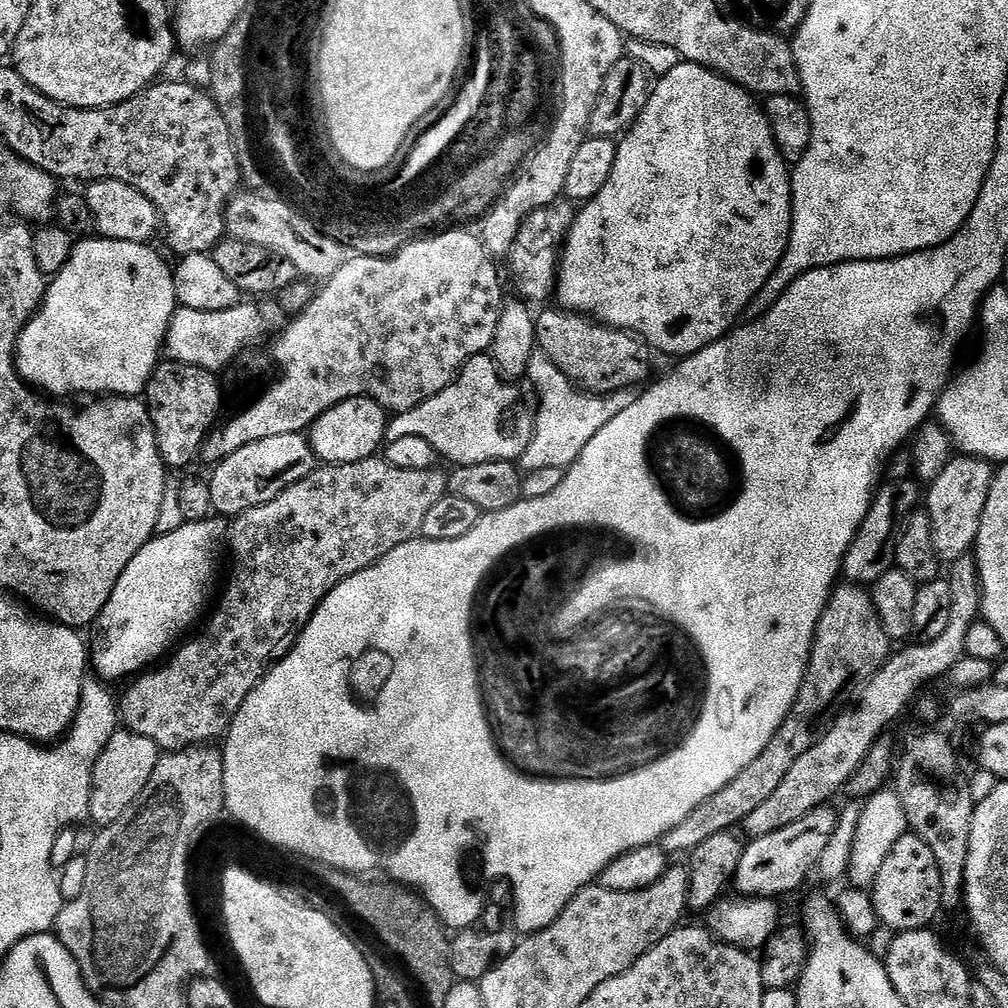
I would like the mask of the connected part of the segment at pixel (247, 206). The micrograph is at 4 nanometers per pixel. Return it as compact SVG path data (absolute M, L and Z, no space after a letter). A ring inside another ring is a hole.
M241 190L228 203L227 235L238 242L254 242L254 246L266 246L266 250L276 252L294 262L301 277L309 276L304 278L323 282L341 269L348 258L347 251L343 244L326 235L322 229L311 223L299 207L297 208L291 208L286 201L275 200L272 196L259 196L256 192Z

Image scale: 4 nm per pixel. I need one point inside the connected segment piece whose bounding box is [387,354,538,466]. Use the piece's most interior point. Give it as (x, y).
(482, 416)

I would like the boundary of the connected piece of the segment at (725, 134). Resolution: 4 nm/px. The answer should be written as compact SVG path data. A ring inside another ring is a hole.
M676 62L657 84L655 81L651 85L648 101L640 115L616 145L614 171L610 173L606 186L602 186L602 190L598 190L598 194L594 194L594 198L581 207L584 209L576 217L571 217L559 254L559 271L556 274L554 300L561 309L579 312L581 316L591 316L593 320L609 324L611 328L621 328L623 332L633 333L649 349L657 353L665 352L668 356L676 356L675 358L687 358L695 352L701 352L737 327L741 319L739 316L743 317L747 313L748 303L752 301L754 294L758 294L758 290L762 290L762 286L766 286L770 274L774 274L778 262L786 254L786 246L792 233L790 168L785 164L774 142L774 134L770 130L770 122L763 107L758 100L756 104L756 100L753 93L701 64Z

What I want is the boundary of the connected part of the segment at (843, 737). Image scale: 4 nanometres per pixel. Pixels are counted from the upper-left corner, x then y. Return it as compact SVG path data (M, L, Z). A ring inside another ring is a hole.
M969 554L967 556L960 556L956 560L951 561L950 568L952 568L952 573L946 576L948 581L948 585L950 586L950 598L952 601L950 602L950 622L946 626L946 630L939 636L939 638L934 638L934 642L926 642L925 644L921 644L919 642L912 642L909 643L907 646L909 648L904 648L897 651L895 654L888 657L888 661L884 663L883 668L879 668L876 673L871 676L867 680L865 684L859 689L858 695L855 697L854 702L849 703L847 707L843 709L833 719L832 723L829 724L827 732L821 736L820 740L814 746L810 746L810 750L806 750L806 754L802 754L802 758L798 758L798 762L794 762L794 766L790 766L790 770L786 774L786 778L782 778L782 786L778 786L778 790L774 790L774 794L770 794L770 798L766 798L766 802L762 802L762 806L757 806L753 812L750 813L750 818L746 818L742 825L742 832L745 837L748 838L755 838L757 836L765 836L766 834L774 834L774 830L782 830L782 826L790 826L790 822L798 822L798 818L806 818L806 814L810 814L810 810L814 810L815 808L827 805L829 802L832 802L832 799L835 798L839 792L843 793L845 789L848 787L848 779L855 774L858 770L858 766L862 766L862 762L866 758L866 754L870 754L870 750L875 746L878 741L882 739L885 735L884 732L887 730L888 727L891 726L892 723L895 722L896 719L899 718L900 715L904 712L904 707L907 706L908 703L911 702L912 699L915 698L916 695L919 694L920 691L923 690L924 687L927 686L931 680L936 680L939 676L947 677L949 673L951 673L952 668L954 666L958 666L958 662L960 661L963 656L969 651L968 648L968 635L972 632L972 627L975 626L976 620L977 624L978 621L981 619L982 613L980 611L980 571L978 570L978 566L976 565L976 557L975 555Z

